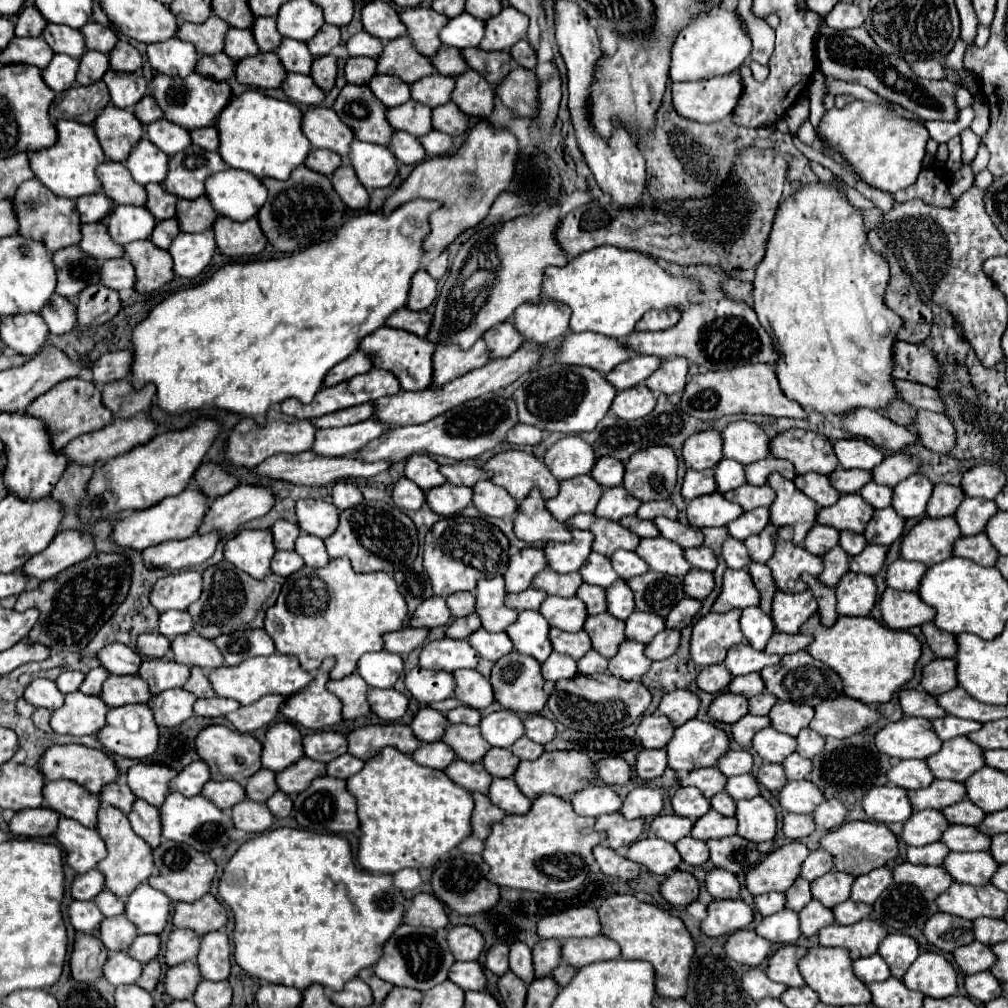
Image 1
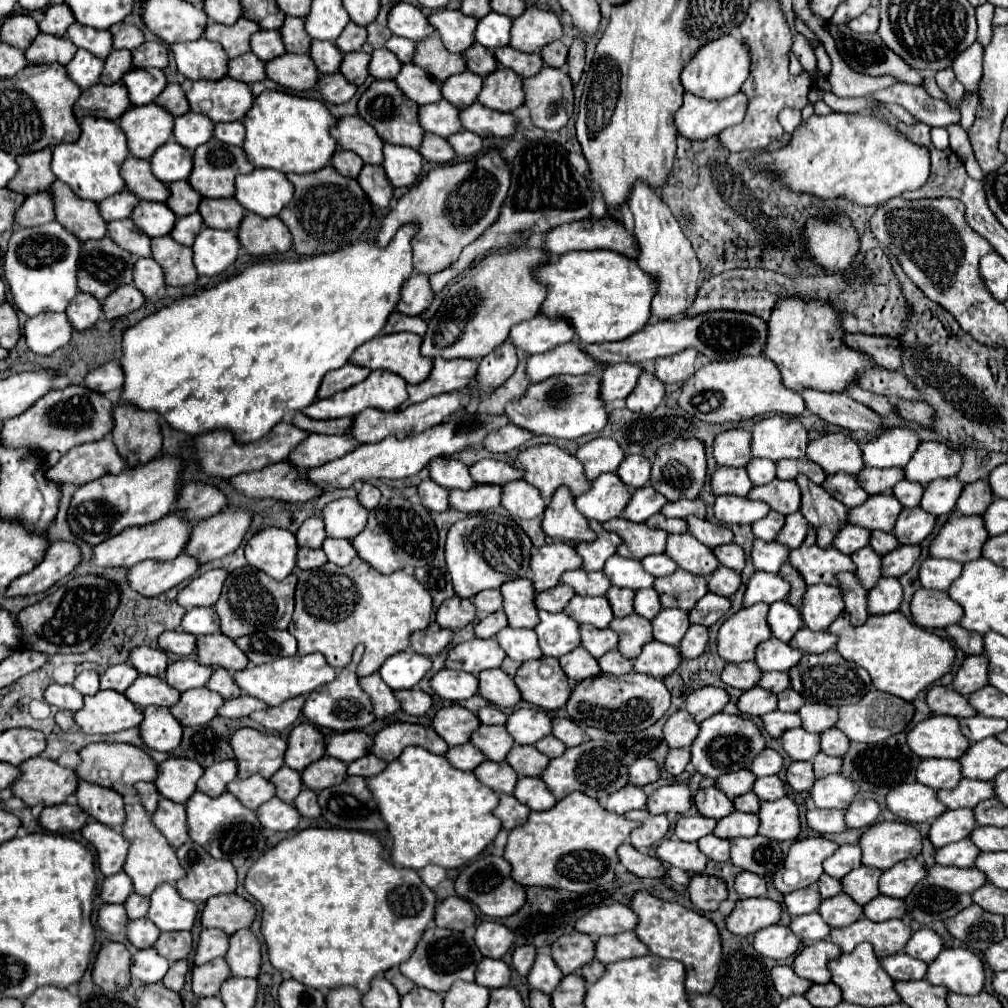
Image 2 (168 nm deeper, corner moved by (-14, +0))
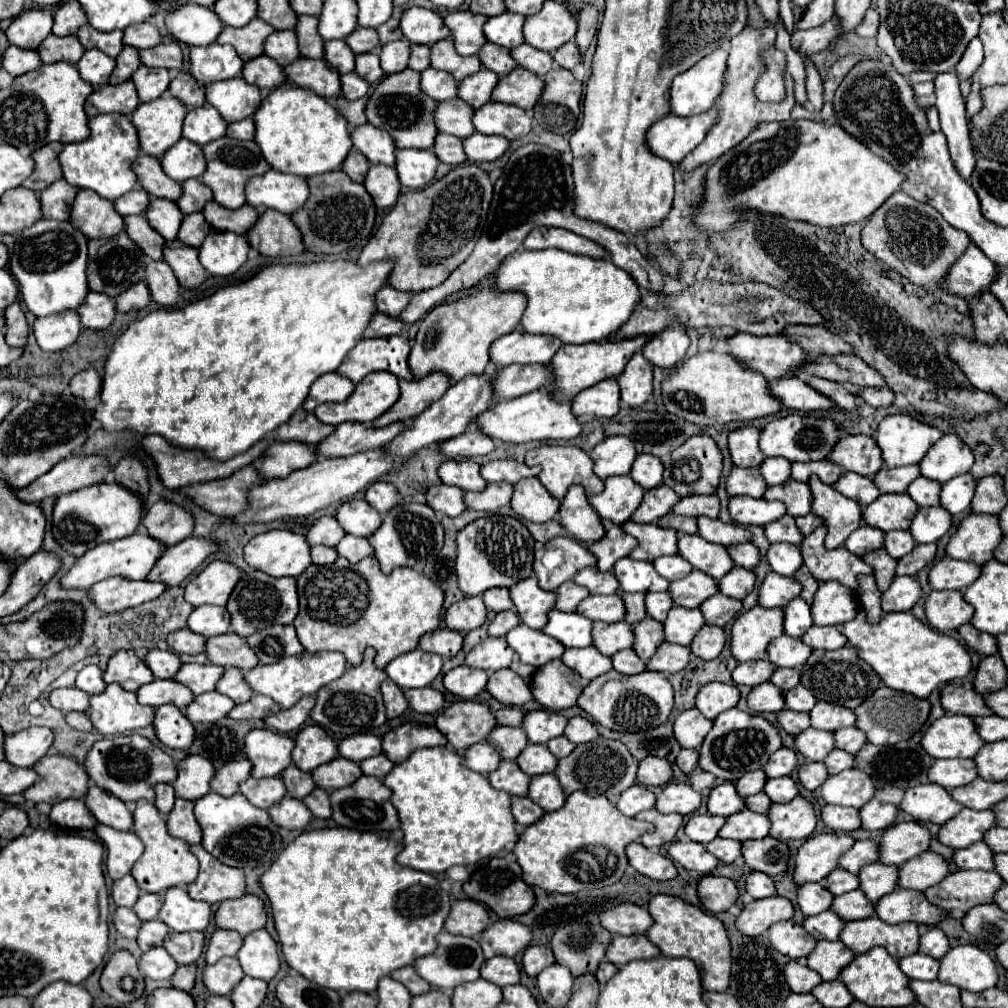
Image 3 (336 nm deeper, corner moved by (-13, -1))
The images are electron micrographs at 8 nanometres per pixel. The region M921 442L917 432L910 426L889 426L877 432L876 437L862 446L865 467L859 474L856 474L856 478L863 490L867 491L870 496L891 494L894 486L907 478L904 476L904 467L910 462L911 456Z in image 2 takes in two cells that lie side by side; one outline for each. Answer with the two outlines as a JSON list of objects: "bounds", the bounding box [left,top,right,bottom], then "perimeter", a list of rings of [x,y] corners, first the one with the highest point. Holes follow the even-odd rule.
[{"bounds":[862,426,921,469],"perimeter":[[[889,426],[862,446],[865,467],[875,469],[904,468],[921,444],[910,426]]]},{"bounds":[856,467,906,496],"perimeter":[[[864,467],[856,478],[863,490],[870,496],[888,493],[891,494],[894,486],[906,479],[904,468],[875,469],[874,467]]]}]

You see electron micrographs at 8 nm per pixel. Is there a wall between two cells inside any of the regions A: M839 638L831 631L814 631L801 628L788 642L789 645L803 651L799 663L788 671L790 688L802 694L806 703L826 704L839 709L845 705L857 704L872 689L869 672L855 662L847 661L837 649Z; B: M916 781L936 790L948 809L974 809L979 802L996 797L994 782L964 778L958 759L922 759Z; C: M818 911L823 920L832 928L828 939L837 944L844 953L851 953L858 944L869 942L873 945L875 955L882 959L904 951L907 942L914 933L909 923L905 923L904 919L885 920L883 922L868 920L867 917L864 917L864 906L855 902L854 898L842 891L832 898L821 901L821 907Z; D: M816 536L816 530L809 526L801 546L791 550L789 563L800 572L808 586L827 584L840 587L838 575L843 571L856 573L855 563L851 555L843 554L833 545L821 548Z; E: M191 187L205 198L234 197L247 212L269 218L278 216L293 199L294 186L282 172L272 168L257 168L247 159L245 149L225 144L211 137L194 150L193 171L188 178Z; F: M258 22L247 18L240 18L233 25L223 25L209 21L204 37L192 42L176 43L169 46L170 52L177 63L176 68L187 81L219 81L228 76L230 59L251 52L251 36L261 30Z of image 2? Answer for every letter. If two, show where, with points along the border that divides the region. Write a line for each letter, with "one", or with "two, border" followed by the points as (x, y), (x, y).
A: two, border (834, 649), (831, 648), (817, 653), (803, 653)
B: two, border (963, 777), (954, 787), (942, 788), (937, 791)
C: two, border (863, 917), (846, 926), (834, 927), (832, 929)
D: one
E: two, border (256, 167), (249, 173), (240, 174), (234, 180), (234, 196)
F: two, border (204, 37), (217, 41), (230, 58)

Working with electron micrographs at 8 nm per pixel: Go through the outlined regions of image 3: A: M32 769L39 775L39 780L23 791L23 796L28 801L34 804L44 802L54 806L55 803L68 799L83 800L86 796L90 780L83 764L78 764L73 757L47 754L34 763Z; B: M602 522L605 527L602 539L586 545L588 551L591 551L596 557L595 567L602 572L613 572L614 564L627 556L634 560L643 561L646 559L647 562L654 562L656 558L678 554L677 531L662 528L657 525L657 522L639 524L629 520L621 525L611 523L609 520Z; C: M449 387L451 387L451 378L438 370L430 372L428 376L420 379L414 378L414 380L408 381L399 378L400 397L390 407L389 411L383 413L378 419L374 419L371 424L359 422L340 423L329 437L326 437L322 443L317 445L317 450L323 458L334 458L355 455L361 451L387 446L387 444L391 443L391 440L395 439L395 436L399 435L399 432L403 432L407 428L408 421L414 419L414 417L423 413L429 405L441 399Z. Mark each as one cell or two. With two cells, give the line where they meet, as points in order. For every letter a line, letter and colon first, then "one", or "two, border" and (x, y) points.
A: one
B: two, border (621, 525), (637, 543), (629, 552), (629, 555)
C: two, border (407, 422), (396, 420), (380, 427), (370, 424)

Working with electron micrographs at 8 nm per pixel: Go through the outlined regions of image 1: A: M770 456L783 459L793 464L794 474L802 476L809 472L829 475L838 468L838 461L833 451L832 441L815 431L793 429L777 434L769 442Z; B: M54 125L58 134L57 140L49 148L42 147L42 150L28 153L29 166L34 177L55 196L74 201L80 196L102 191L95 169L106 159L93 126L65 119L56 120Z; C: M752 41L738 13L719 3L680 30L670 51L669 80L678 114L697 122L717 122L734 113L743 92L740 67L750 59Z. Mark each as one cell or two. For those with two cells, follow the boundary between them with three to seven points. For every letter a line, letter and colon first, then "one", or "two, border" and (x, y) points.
A: one
B: one
C: two, border (739, 69), (737, 68), (721, 75), (700, 77), (690, 81), (672, 82)

